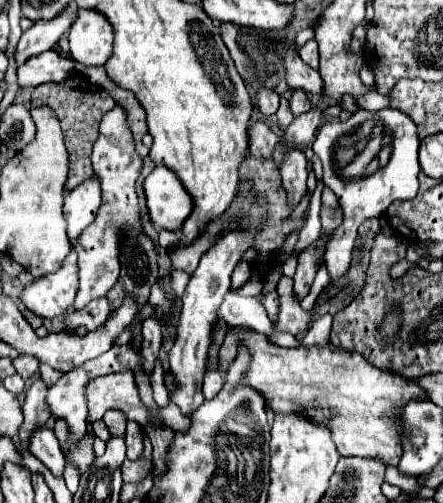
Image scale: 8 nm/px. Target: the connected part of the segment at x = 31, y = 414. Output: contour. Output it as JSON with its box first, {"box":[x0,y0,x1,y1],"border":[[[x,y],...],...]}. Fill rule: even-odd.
{"box":[20,379,50,447],"border":[[[36,379],[32,387],[26,391],[26,401],[24,401],[24,423],[20,427],[20,439],[22,445],[28,447],[30,431],[34,431],[36,425],[46,425],[50,419],[50,411],[46,409],[46,391],[48,387],[44,385],[42,379]]]}

